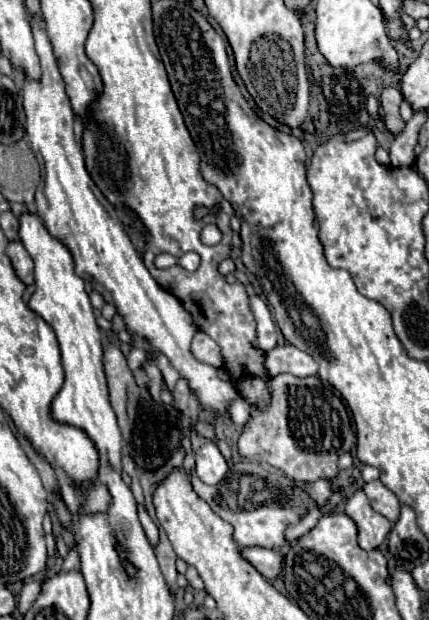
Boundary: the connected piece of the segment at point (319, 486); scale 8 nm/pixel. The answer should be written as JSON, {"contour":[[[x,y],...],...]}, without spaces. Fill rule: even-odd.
{"contour":[[[317,480],[317,482],[313,482],[313,484],[307,484],[305,490],[309,492],[309,496],[311,496],[319,506],[323,506],[325,500],[331,496],[331,484],[329,484],[329,480]]]}

